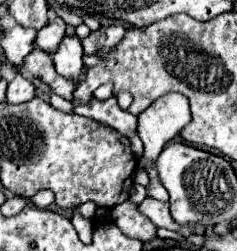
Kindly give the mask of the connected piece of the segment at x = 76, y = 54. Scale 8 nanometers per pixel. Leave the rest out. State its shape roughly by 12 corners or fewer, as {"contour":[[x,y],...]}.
{"contour":[[65,36],[53,54],[55,70],[81,78],[83,48],[77,36]]}

